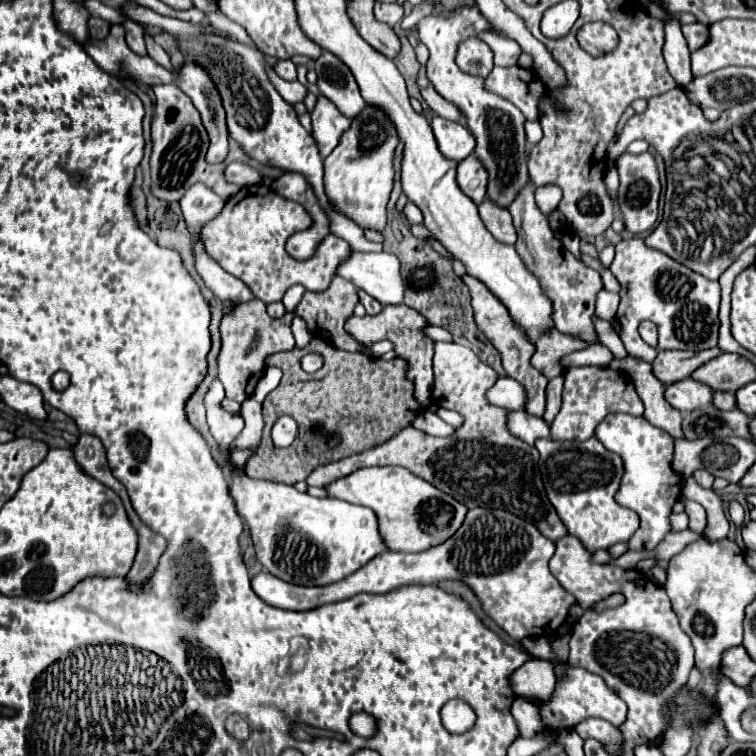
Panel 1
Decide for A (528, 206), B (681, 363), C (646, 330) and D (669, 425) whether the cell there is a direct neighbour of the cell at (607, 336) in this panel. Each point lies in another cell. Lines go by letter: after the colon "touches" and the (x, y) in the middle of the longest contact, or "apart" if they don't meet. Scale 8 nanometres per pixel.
A: touches (594, 327)
B: apart
C: apart
D: touches (621, 358)

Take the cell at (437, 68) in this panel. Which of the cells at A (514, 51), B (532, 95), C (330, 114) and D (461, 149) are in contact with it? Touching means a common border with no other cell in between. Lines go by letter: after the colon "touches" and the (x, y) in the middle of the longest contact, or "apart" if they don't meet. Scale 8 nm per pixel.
A: touches (486, 31)
B: touches (504, 98)
C: apart
D: touches (472, 134)

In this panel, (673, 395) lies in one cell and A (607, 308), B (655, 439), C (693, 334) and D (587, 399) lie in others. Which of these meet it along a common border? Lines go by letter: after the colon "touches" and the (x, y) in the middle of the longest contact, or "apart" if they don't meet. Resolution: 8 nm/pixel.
A: apart
B: apart
C: apart
D: apart

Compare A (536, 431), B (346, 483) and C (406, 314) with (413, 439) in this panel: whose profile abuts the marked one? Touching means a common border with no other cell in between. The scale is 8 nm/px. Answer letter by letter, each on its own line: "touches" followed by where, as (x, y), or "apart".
A: touches (516, 435)
B: touches (410, 472)
C: touches (432, 374)

